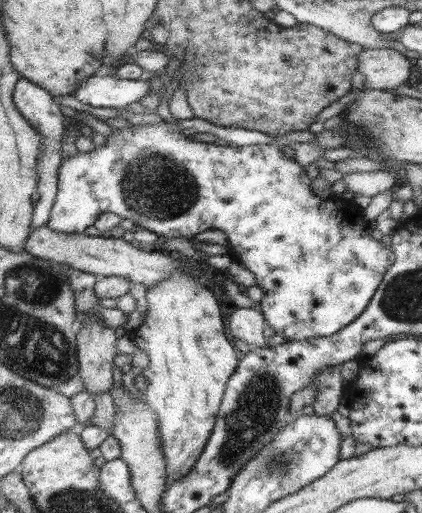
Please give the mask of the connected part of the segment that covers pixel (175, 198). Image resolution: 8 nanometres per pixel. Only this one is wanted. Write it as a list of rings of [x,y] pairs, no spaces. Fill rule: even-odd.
[[[156,123],[154,125],[135,125],[133,129],[116,130],[109,136],[104,146],[89,153],[77,153],[67,159],[59,167],[57,195],[52,207],[48,225],[52,230],[63,233],[82,233],[88,226],[92,226],[101,214],[113,212],[122,218],[133,220],[143,229],[155,232],[158,236],[178,238],[185,236],[194,237],[204,230],[222,230],[226,234],[231,253],[228,257],[233,261],[240,262],[244,268],[248,268],[255,276],[255,285],[259,286],[264,293],[260,306],[267,326],[270,326],[278,336],[284,336],[286,341],[306,341],[319,337],[332,336],[344,327],[354,322],[366,310],[368,303],[376,294],[378,286],[382,282],[386,271],[394,264],[395,254],[391,247],[386,247],[382,241],[372,238],[371,227],[364,220],[362,210],[353,201],[346,202],[344,199],[333,195],[320,197],[312,191],[312,179],[304,167],[295,159],[285,157],[279,145],[252,145],[252,146],[214,146],[205,142],[190,140],[176,123]]]

